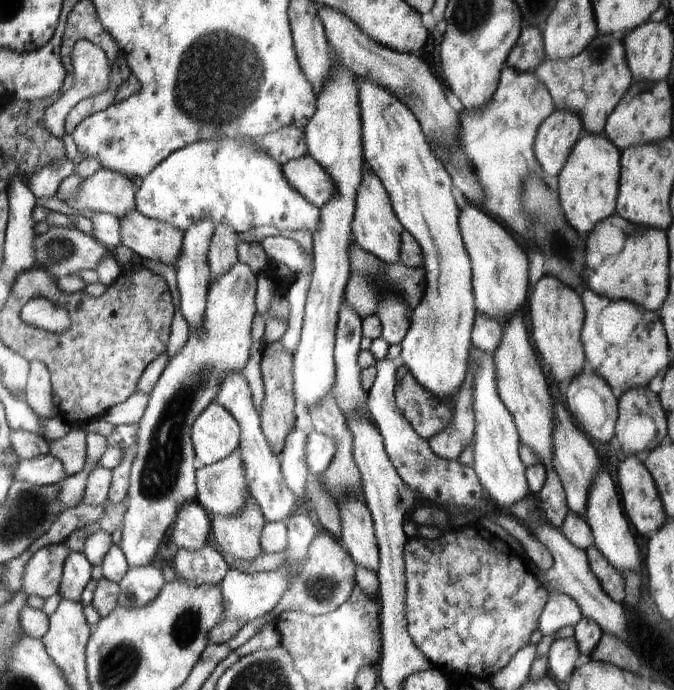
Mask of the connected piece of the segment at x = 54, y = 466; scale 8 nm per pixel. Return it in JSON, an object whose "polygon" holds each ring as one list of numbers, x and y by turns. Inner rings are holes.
{"polygon":[[49,454,31,460,20,459,13,474,15,481,39,486,53,486,66,476,62,462]]}

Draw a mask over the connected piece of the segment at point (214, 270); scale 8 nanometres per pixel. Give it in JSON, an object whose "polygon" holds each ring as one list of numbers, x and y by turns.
{"polygon":[[215,226,207,255,210,282,238,263,237,241,237,234,228,226]]}

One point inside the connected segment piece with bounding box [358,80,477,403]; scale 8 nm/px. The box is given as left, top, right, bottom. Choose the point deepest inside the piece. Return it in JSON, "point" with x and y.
{"point":[435,349]}

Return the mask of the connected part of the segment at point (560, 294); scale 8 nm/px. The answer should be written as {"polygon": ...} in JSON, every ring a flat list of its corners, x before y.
{"polygon":[[546,276,538,280,529,301,530,322,532,322,531,342,537,353,548,364,556,382,571,381,587,368,586,356,581,341,585,310,582,300,575,290,568,288,556,276]]}

